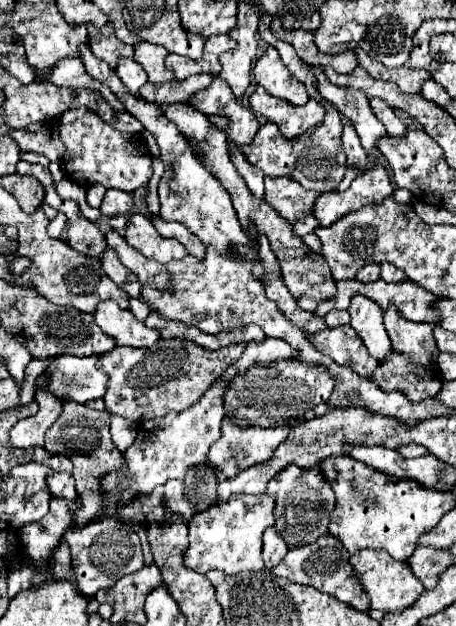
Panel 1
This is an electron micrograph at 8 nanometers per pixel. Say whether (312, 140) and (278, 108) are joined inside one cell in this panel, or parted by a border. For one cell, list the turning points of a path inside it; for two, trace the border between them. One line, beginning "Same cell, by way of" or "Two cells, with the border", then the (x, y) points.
Two cells, with the border (268, 122), (276, 123), (281, 135), (287, 139), (303, 136), (303, 133), (306, 133), (309, 129), (323, 124), (326, 111), (322, 100)

